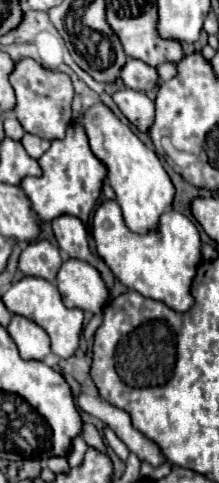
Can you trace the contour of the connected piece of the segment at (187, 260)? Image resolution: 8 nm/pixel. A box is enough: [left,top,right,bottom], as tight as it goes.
[92,202,202,312]

